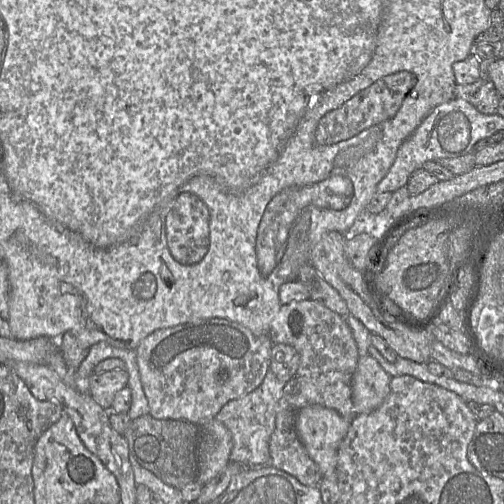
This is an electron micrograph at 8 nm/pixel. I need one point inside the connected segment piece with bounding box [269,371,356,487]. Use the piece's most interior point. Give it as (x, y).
(333, 390)

